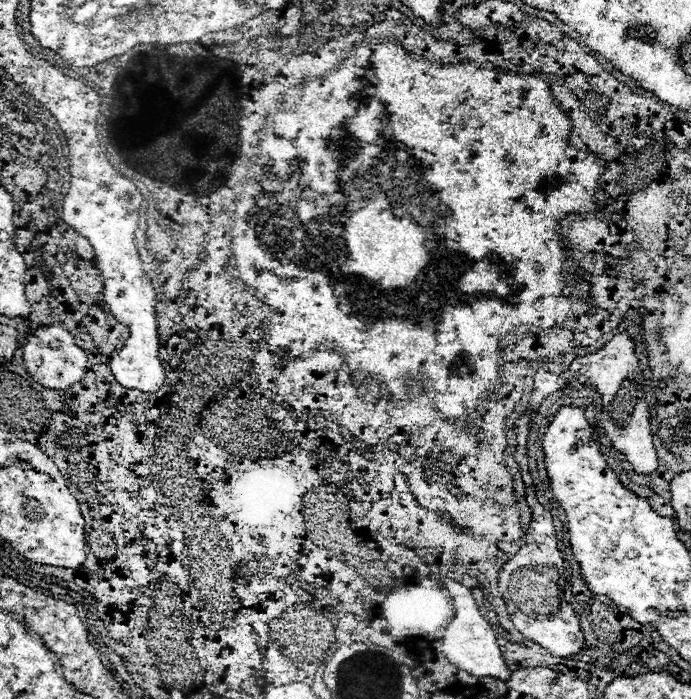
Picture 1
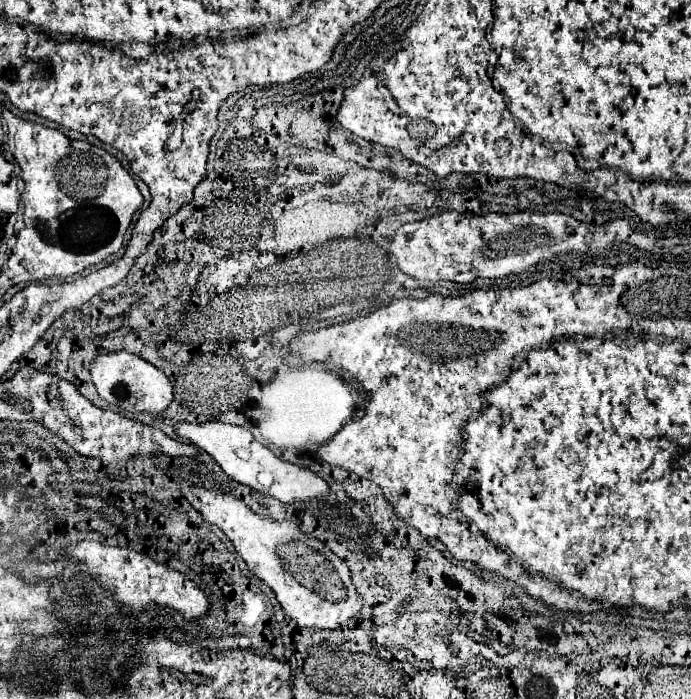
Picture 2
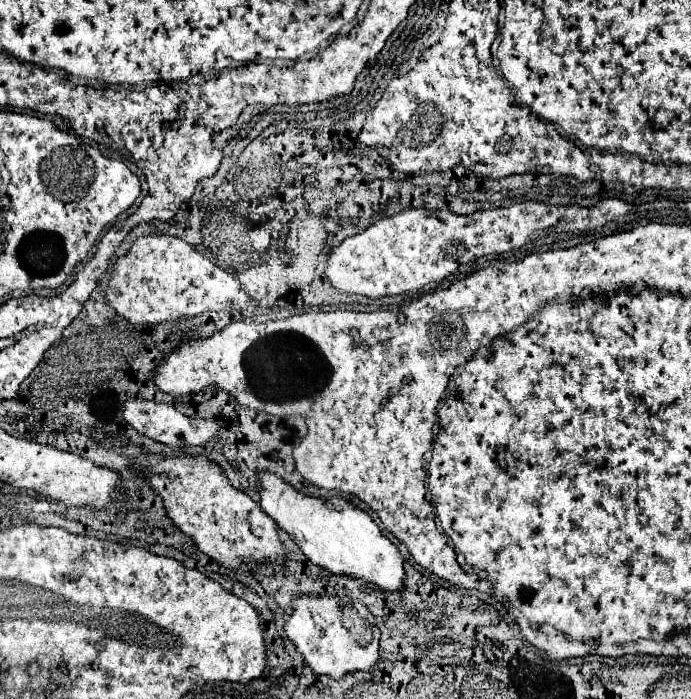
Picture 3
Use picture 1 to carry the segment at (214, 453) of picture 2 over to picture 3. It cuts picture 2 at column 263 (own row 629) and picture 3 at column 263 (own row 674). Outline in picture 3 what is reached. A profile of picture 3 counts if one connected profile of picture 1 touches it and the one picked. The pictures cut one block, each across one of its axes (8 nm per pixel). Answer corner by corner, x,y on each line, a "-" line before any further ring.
260,472
258,482
262,510
290,534
312,564
332,572
332,576
370,582
382,592
404,590
404,558
366,512
336,496
324,500
302,494
270,472

